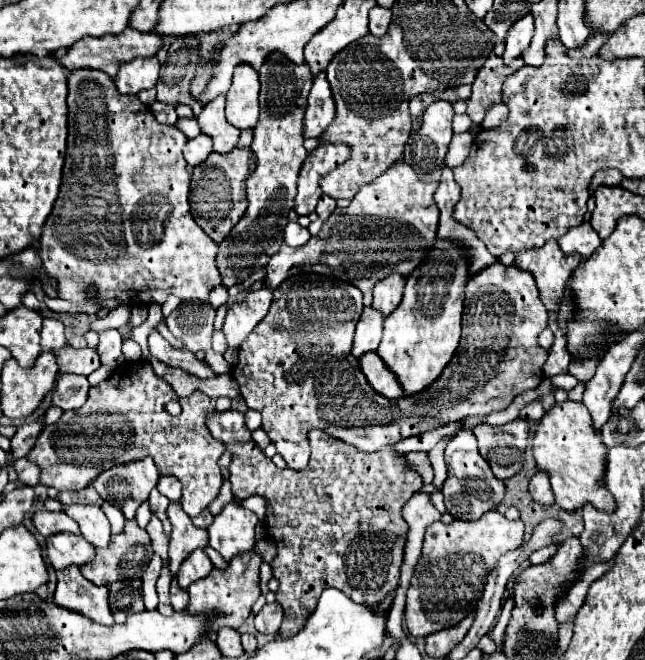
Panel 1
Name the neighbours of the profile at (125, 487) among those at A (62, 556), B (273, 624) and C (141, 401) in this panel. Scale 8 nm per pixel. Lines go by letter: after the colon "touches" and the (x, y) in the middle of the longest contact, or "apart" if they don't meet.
A: apart
B: apart
C: touches (127, 462)

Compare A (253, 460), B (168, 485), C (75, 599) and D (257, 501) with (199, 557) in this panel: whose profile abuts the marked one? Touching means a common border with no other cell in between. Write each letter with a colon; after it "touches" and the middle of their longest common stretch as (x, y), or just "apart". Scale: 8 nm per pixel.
A: apart
B: apart
C: apart
D: apart

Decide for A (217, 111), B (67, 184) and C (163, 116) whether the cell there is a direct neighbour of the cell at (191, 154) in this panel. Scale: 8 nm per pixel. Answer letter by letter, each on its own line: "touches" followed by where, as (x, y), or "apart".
A: touches (210, 138)
B: touches (184, 157)
C: apart

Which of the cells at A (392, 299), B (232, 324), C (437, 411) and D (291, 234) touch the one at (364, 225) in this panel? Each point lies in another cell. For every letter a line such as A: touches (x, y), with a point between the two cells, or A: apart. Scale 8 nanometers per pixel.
A: touches (397, 271)
B: touches (267, 289)
C: touches (280, 283)
D: touches (298, 247)

